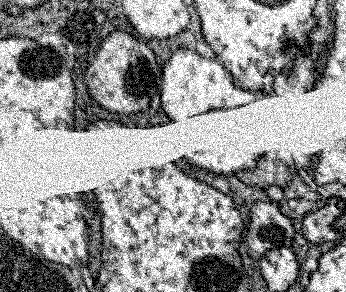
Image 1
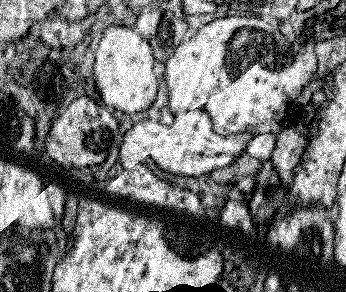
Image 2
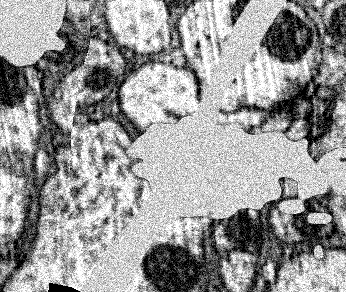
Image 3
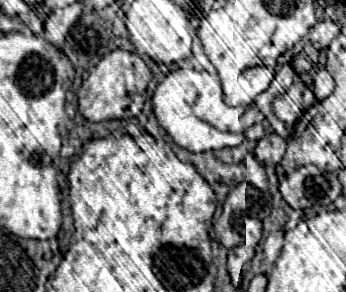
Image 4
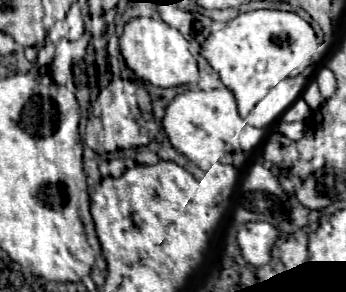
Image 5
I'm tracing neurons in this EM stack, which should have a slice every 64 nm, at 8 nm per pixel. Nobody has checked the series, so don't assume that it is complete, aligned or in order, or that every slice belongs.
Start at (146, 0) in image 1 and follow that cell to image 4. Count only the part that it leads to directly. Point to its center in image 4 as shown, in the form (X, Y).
(158, 27)

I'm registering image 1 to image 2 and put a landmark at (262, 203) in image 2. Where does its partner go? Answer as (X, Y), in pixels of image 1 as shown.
(294, 205)

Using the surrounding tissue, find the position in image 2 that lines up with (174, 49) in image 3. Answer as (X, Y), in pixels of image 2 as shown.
(162, 105)

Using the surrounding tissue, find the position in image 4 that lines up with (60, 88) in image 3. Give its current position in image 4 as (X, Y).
(89, 77)

